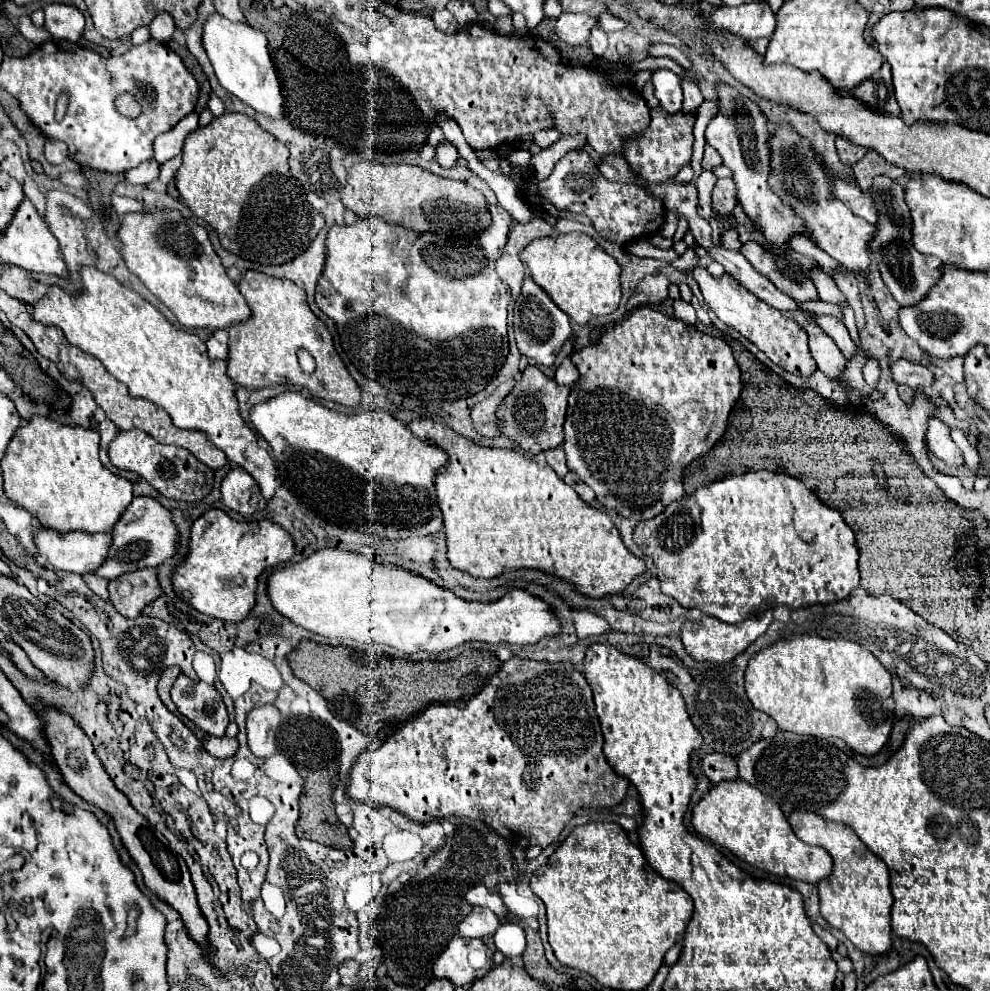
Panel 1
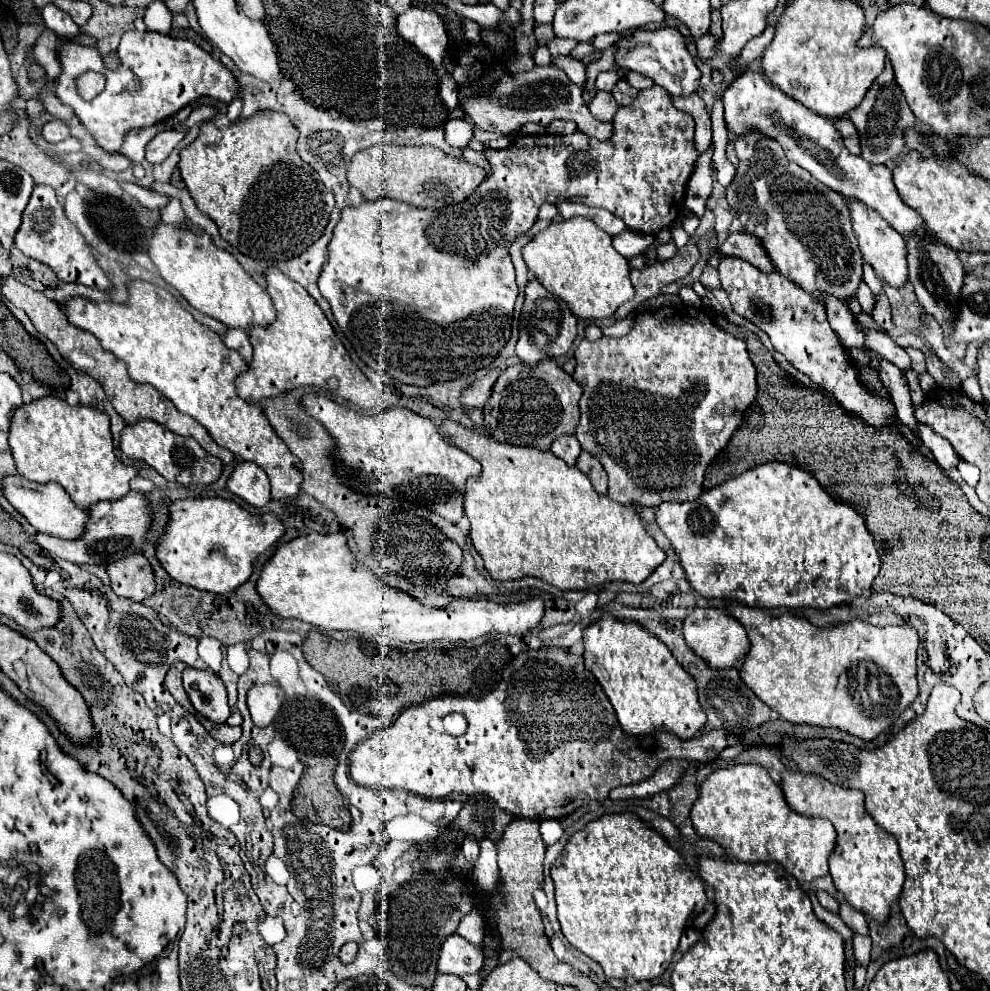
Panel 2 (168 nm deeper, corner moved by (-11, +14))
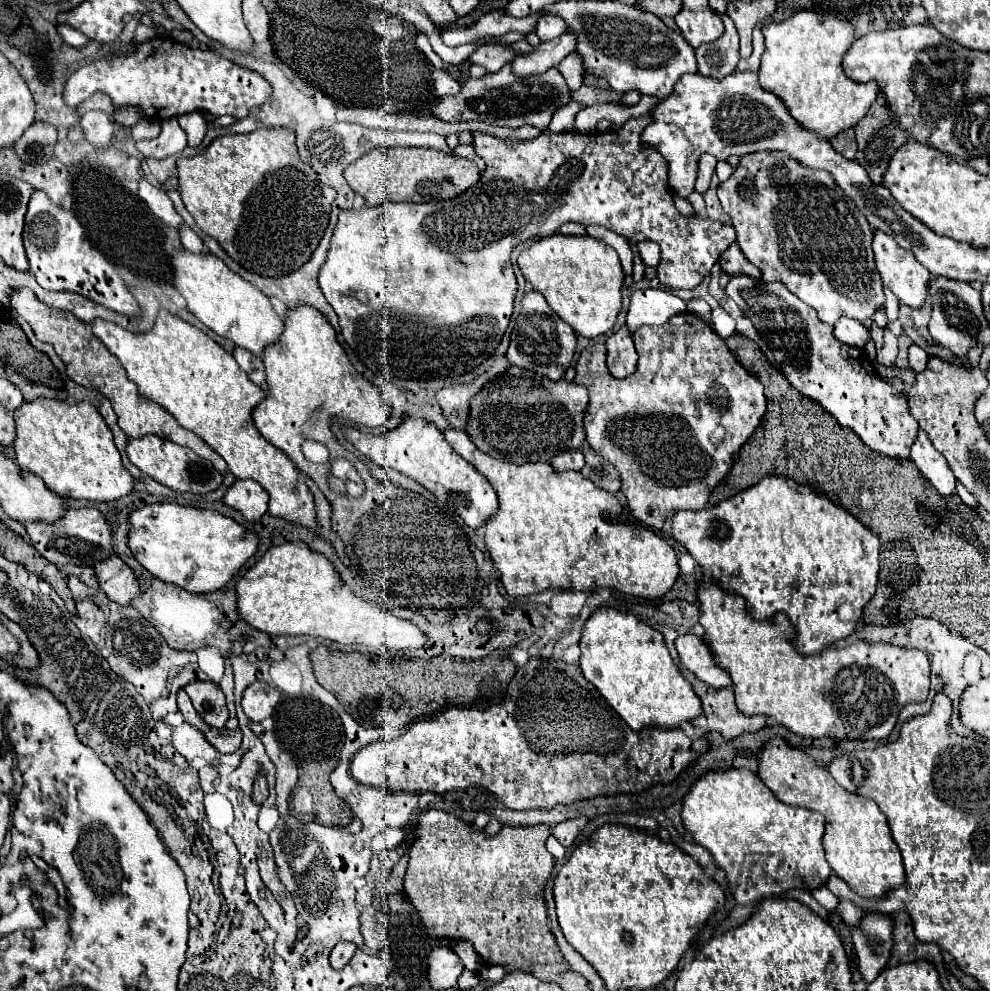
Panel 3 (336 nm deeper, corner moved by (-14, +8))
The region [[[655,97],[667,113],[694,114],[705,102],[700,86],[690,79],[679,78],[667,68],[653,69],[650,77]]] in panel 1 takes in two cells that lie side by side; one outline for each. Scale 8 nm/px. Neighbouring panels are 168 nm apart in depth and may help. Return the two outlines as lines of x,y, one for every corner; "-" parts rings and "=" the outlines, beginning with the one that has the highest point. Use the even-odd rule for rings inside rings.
667,68
653,69
650,82
653,83
655,97
662,109
672,114
682,111
683,90
679,75
=
683,79
682,83
682,114
696,115
700,105
705,102
701,94
700,86
690,81
690,79

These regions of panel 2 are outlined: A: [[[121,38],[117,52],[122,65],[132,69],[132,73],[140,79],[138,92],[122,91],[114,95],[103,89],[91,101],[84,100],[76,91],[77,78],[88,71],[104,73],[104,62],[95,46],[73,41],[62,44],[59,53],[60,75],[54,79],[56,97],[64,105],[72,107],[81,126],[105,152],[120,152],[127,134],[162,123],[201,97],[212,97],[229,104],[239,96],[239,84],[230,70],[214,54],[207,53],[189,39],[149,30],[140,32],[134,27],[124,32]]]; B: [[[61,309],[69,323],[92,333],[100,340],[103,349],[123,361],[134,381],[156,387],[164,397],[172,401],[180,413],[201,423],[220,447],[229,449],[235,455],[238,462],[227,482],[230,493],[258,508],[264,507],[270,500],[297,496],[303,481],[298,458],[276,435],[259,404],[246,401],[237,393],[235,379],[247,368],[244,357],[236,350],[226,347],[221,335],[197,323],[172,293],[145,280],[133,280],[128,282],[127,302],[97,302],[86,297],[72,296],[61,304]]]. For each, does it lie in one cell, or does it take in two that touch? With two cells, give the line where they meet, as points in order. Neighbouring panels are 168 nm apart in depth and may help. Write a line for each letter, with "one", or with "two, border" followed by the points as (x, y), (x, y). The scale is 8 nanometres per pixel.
A: one
B: two, border (238, 461), (252, 461), (260, 467), (268, 477), (271, 499)

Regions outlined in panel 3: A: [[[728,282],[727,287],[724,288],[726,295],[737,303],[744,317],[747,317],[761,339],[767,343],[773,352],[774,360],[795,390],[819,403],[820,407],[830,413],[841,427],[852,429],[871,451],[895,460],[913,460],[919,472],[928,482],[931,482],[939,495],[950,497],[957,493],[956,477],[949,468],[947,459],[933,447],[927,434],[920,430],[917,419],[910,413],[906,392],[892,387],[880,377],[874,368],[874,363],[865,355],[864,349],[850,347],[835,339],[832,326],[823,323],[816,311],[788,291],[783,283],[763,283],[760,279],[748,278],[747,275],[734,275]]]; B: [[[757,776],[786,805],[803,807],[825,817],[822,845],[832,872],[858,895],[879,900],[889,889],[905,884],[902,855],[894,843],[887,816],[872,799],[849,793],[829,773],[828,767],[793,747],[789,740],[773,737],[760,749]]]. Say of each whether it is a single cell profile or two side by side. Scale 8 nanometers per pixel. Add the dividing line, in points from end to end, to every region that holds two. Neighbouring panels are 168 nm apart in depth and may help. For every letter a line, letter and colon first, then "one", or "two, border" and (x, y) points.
A: two, border (919, 429), (910, 446), (910, 459)
B: one

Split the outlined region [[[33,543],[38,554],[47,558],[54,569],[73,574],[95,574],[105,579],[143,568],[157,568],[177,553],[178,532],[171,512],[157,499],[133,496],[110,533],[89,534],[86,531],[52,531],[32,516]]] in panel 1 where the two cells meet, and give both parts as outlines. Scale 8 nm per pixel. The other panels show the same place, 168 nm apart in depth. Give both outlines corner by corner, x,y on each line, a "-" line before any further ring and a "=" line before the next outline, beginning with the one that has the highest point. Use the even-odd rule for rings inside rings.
133,496
111,534
111,543
105,562
97,567
95,575
105,579
117,579
120,575
143,568
157,568
177,553
178,532
171,519
171,512
157,499
=
32,516
31,528
33,533
33,543
38,554
47,558
48,564
54,569
70,571
73,574
84,575
96,572
105,562
109,545
111,543
110,533
89,534
86,531
52,531
41,525
37,517

